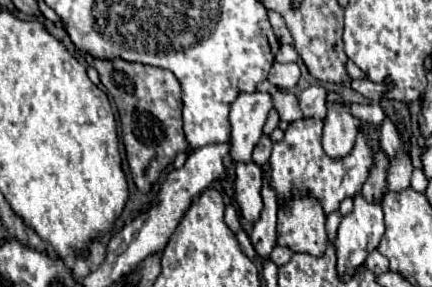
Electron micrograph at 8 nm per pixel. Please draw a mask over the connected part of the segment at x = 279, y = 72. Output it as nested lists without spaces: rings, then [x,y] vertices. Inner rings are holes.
[[[275,63],[267,79],[281,89],[291,89],[299,81],[299,67],[297,63]]]

